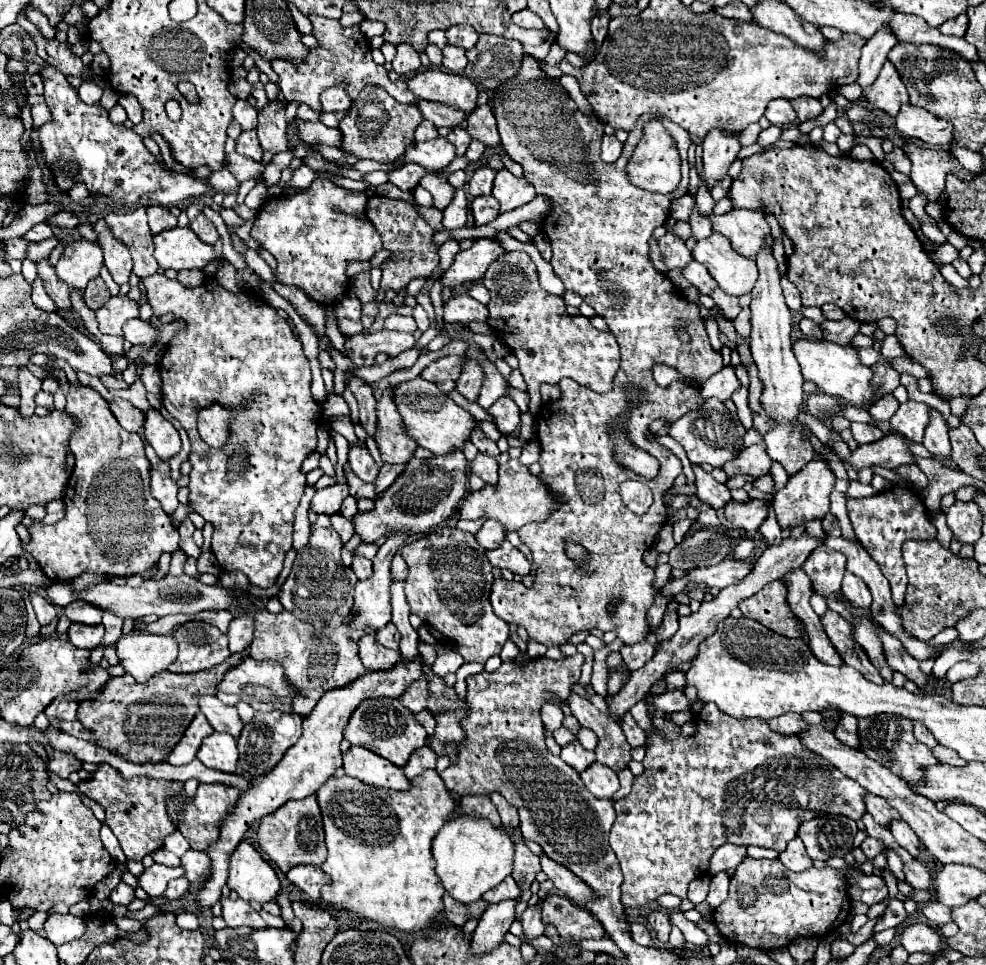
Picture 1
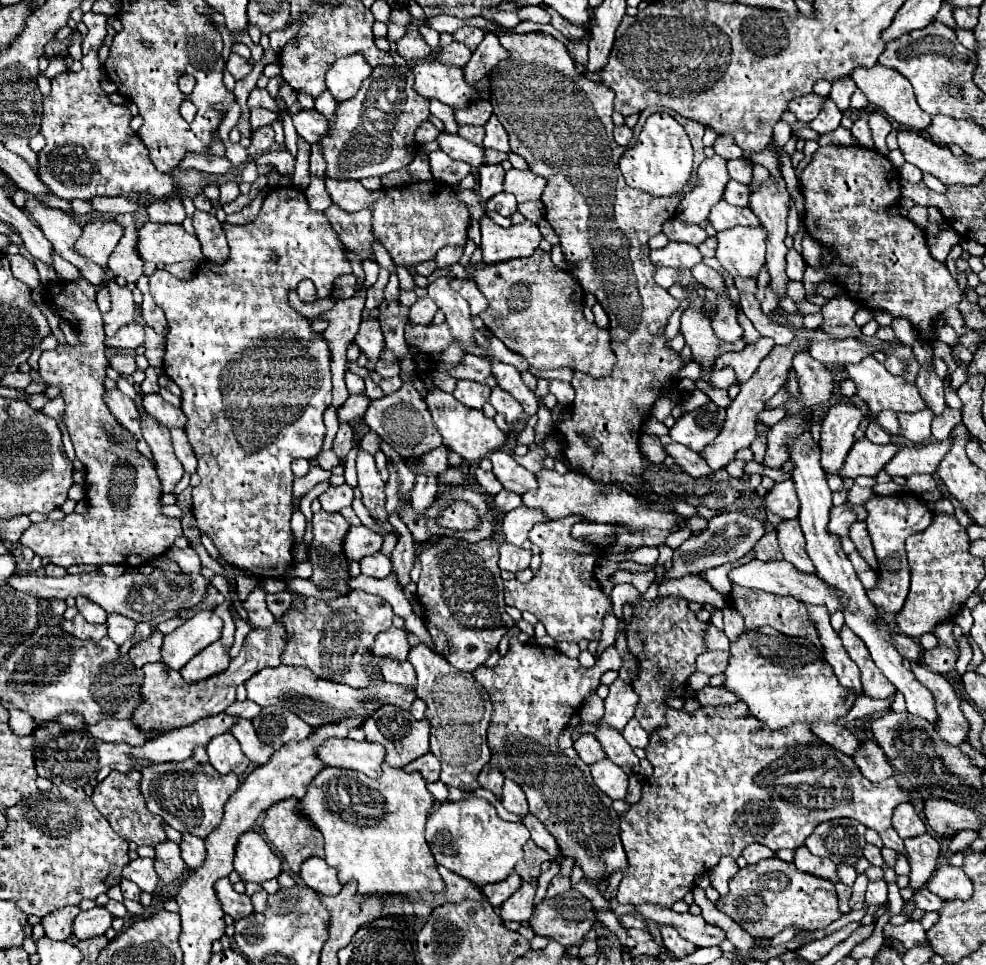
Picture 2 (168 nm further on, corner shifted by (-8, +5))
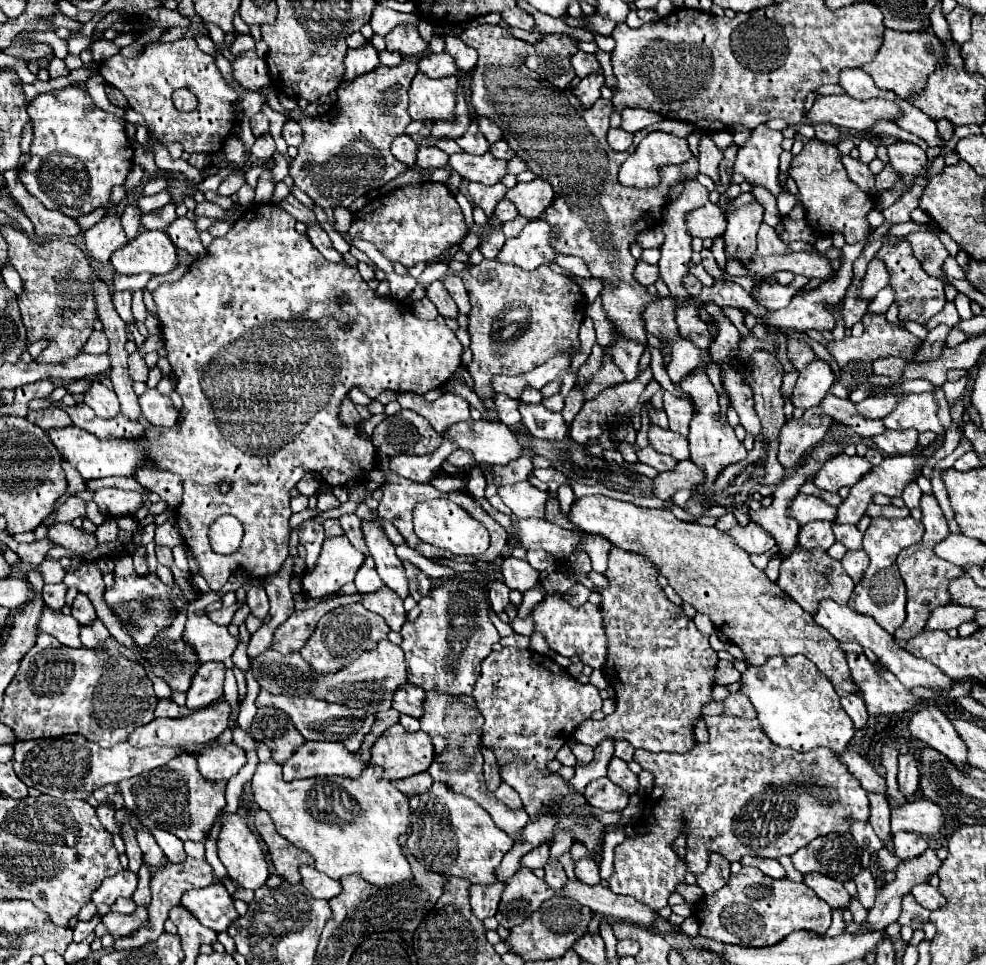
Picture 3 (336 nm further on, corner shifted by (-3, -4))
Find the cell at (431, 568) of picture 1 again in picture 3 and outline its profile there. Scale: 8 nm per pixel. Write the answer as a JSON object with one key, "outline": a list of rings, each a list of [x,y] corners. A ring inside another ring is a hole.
{"outline":[[[475,561],[475,577],[455,577],[455,579],[447,579],[441,581],[437,587],[433,587],[429,591],[429,595],[425,595],[417,605],[421,609],[419,617],[411,623],[405,623],[401,629],[403,635],[403,651],[405,651],[405,663],[407,663],[407,681],[415,683],[419,687],[423,687],[425,691],[429,691],[431,687],[439,687],[439,691],[447,691],[449,695],[461,695],[461,693],[471,693],[473,685],[477,681],[477,677],[481,675],[479,667],[481,661],[491,653],[493,643],[497,643],[501,637],[497,633],[497,629],[491,623],[491,603],[487,599],[487,563],[485,561]]]}

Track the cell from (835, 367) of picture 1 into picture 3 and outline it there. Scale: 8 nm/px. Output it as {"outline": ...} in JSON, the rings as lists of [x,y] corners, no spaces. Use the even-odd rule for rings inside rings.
{"outline":[[[899,393],[895,409],[883,419],[887,429],[917,429],[943,433],[943,427],[937,419],[937,403],[933,393]]]}

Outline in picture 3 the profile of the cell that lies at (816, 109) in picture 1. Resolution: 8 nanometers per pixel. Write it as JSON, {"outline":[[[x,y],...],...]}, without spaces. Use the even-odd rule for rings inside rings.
{"outline":[[[819,123],[819,125],[815,125],[815,137],[819,139],[819,141],[825,141],[825,143],[837,143],[839,141],[839,129],[837,127],[833,127],[833,125],[829,125],[829,123]]]}

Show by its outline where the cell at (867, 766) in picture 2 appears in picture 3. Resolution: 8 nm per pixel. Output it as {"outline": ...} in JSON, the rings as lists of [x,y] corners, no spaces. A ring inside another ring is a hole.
{"outline":[[[869,793],[869,801],[871,801],[871,827],[873,831],[879,835],[881,841],[885,841],[891,833],[889,829],[889,815],[891,815],[891,809],[889,809],[889,803],[885,799],[885,795],[879,795],[879,793]]]}

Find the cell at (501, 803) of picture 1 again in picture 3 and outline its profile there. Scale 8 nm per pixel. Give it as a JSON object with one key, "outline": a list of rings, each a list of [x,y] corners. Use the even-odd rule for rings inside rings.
{"outline":[[[501,783],[493,795],[495,795],[499,801],[503,801],[509,809],[521,809],[521,807],[523,807],[517,791],[513,791],[507,783]]]}

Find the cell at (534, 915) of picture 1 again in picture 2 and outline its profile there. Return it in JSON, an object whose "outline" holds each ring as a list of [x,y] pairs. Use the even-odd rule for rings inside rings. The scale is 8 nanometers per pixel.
{"outline":[[[558,874],[558,876],[554,876],[552,882],[550,882],[546,898],[554,898],[554,896],[558,896],[558,894],[562,894],[562,892],[568,892],[568,890],[570,890],[570,876]]]}

